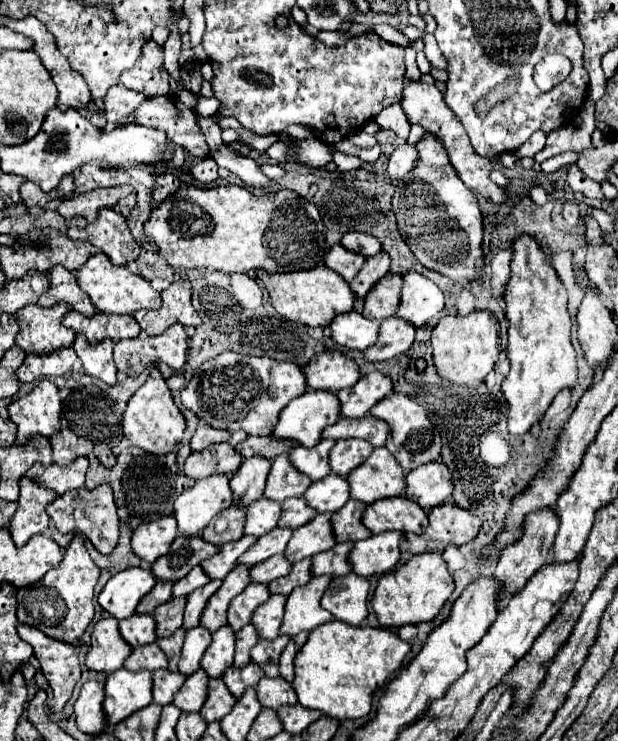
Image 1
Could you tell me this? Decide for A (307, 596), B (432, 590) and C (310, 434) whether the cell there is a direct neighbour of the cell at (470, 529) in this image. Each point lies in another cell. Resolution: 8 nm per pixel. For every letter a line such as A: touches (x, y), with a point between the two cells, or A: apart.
A: apart
B: touches (427, 552)
C: apart

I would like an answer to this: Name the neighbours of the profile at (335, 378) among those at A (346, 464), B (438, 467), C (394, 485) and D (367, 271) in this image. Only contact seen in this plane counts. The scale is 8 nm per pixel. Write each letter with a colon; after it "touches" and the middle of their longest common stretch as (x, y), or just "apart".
A: apart
B: apart
C: apart
D: apart

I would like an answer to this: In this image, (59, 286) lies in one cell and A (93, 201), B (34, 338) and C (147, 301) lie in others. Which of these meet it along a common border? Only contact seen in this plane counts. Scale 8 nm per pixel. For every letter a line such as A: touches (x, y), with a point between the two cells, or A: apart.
A: apart
B: touches (55, 304)
C: touches (85, 292)

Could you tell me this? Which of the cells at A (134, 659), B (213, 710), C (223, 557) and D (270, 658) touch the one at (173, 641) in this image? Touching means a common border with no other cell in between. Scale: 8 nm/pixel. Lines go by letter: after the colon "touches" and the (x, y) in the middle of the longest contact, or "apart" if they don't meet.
A: touches (163, 652)
B: apart
C: apart
D: apart

